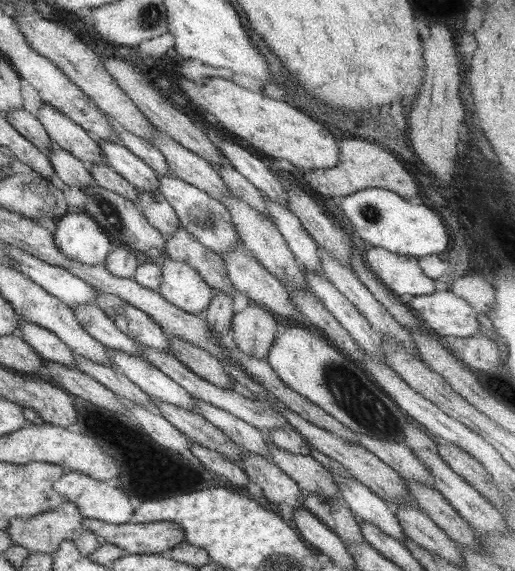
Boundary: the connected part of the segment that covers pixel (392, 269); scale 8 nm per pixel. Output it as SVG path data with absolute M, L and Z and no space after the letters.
M374 246L365 252L368 267L397 296L408 293L416 297L436 291L436 280L428 277L418 266L419 258L399 256Z

